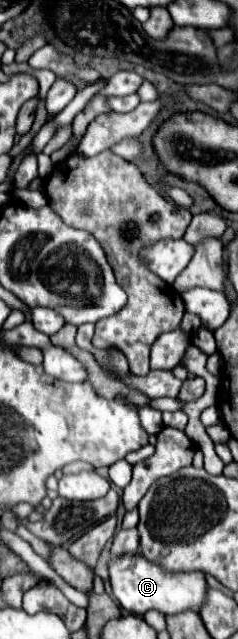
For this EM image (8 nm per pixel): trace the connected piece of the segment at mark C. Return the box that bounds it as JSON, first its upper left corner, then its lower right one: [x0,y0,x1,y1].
[109,554,207,616]

